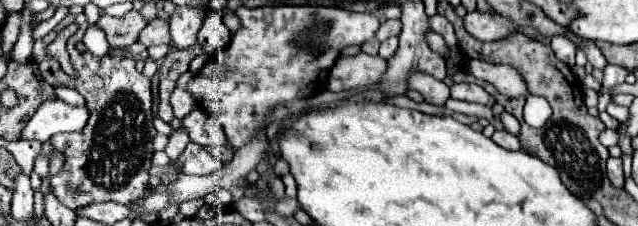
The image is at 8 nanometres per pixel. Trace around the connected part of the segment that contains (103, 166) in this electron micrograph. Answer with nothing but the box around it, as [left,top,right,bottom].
[33,16,157,210]

